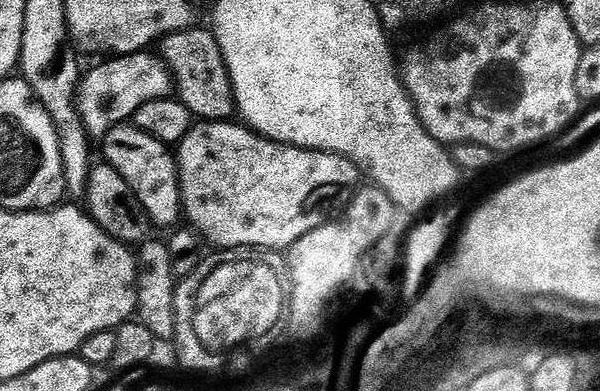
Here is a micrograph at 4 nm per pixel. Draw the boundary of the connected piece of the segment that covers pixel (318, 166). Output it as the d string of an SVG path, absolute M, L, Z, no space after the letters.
M196 122L178 143L177 180L182 214L187 214L188 221L209 242L223 247L219 249L290 249L305 233L328 222L330 211L361 179L361 172L340 155L274 143L236 123Z

